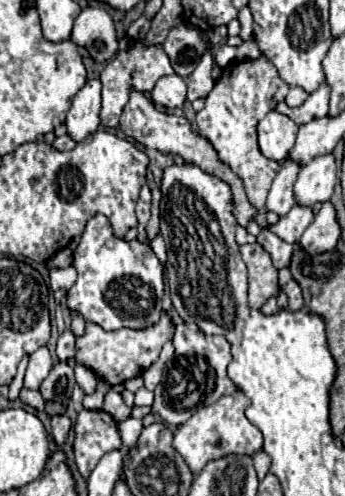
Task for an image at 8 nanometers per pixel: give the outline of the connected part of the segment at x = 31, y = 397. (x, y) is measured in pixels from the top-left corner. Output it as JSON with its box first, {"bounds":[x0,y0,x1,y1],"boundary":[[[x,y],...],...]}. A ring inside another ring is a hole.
{"bounds":[19,388,43,410],"boundary":[[[23,388],[19,398],[21,398],[23,404],[29,404],[29,406],[35,406],[35,408],[43,410],[43,398],[41,398],[39,390],[27,390],[27,388]]]}

